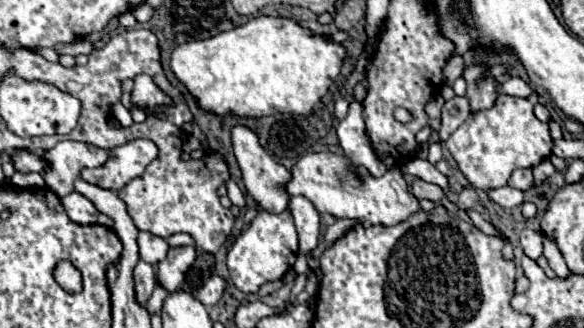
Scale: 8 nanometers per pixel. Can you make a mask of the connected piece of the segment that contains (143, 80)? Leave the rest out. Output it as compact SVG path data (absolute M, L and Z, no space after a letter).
M137 75L133 93L131 93L131 105L135 109L147 109L147 107L161 107L161 105L175 105L175 101L155 85L155 81L147 75Z

